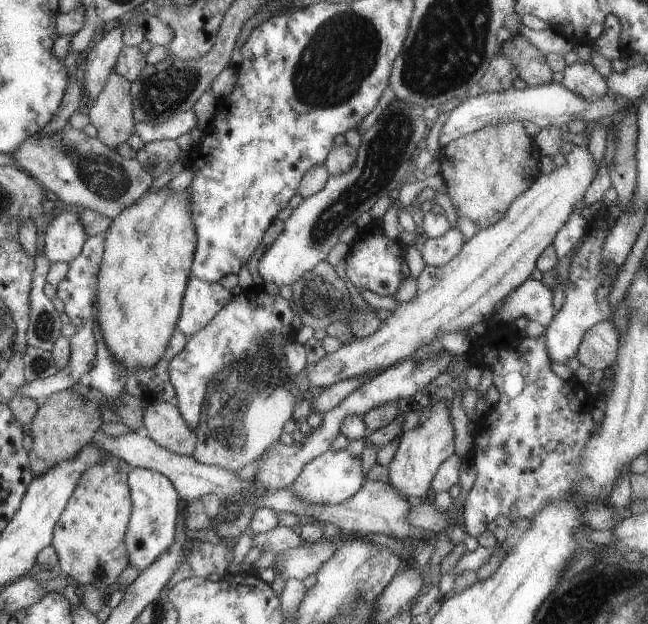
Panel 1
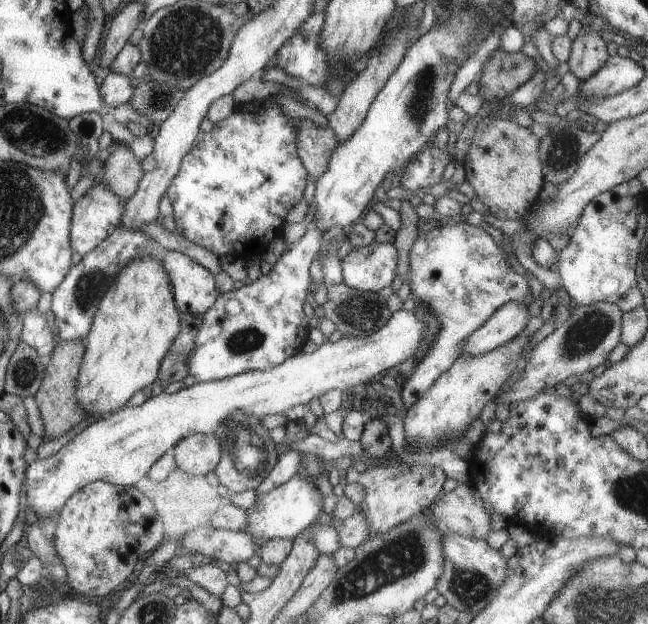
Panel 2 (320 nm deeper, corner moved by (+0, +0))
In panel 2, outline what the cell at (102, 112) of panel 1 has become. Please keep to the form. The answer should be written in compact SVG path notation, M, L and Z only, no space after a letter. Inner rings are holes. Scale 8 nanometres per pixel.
M123 143L115 144L116 149L109 155L103 164L103 176L99 179L114 195L127 200L137 188L139 179L144 175L140 162L133 156L128 146Z

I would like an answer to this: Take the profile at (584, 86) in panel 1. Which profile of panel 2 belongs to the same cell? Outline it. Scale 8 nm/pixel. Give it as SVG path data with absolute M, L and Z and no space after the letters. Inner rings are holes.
M595 31L579 34L570 43L566 63L579 82L590 77L607 60L606 43Z

